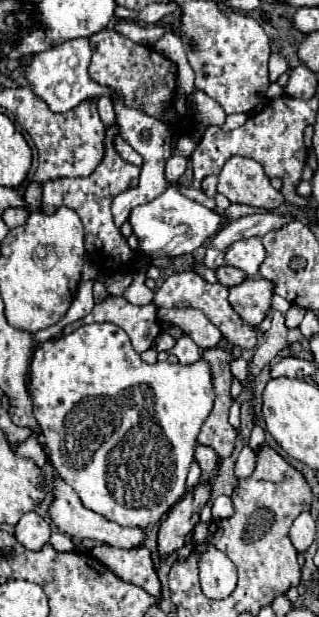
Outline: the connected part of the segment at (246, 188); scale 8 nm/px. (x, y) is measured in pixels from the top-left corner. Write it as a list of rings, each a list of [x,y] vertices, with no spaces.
[[[231,157],[223,165],[217,191],[231,203],[261,207],[269,211],[277,209],[285,201],[281,191],[271,187],[263,167],[247,157]]]

